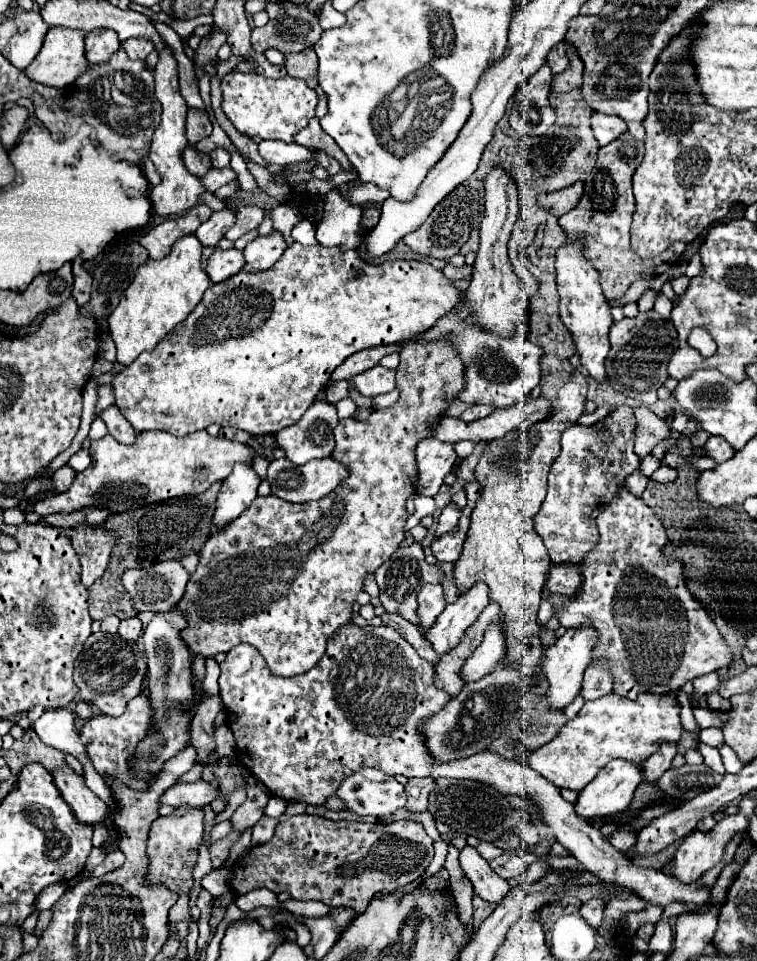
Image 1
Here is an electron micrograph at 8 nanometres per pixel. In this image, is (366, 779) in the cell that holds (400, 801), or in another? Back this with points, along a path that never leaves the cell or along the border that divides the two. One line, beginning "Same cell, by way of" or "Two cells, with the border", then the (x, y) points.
Same cell, by way of (374, 792)

